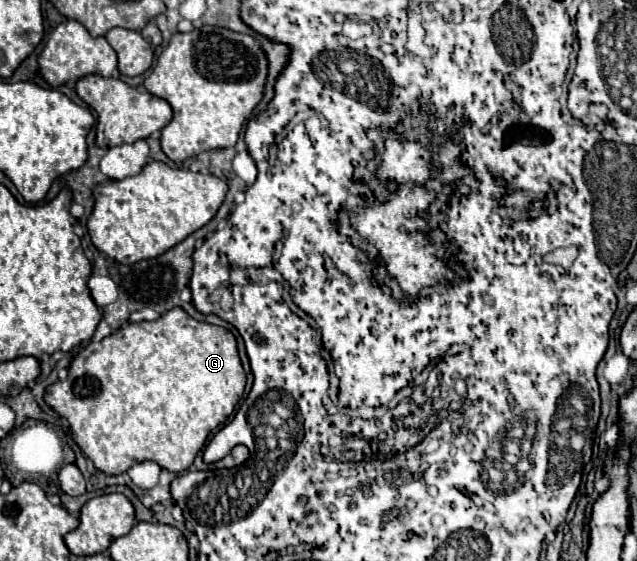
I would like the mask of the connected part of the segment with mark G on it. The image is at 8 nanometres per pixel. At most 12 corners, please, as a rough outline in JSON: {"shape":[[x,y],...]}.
{"shape":[[181,308],[91,340],[45,404],[95,468],[187,470],[245,390]]}

